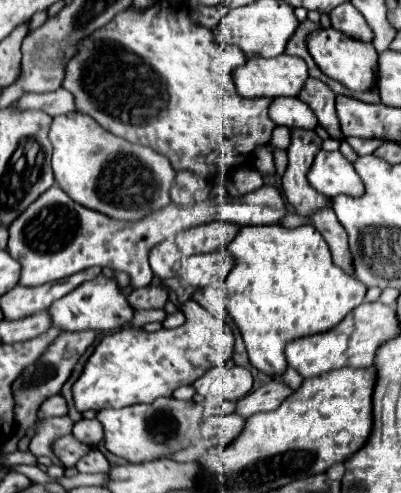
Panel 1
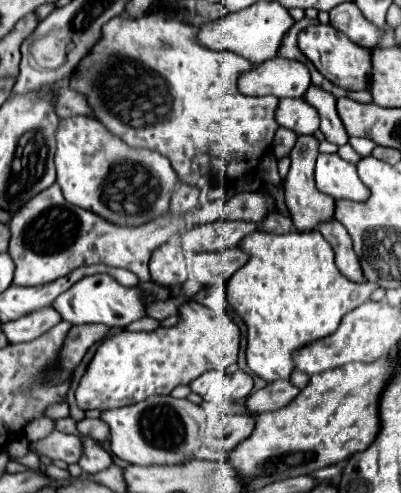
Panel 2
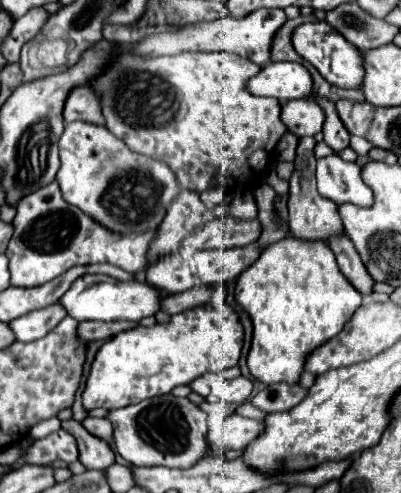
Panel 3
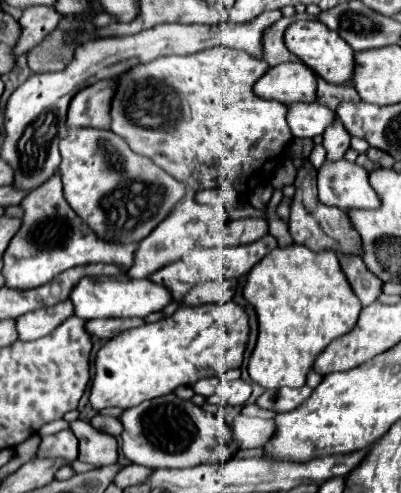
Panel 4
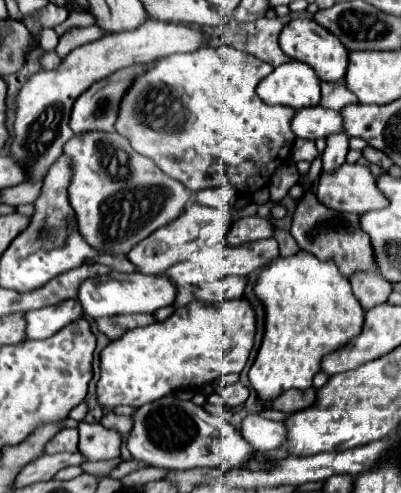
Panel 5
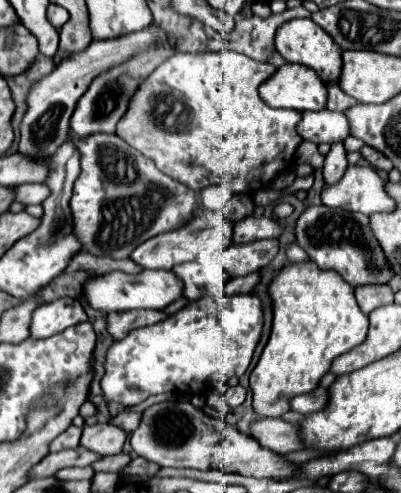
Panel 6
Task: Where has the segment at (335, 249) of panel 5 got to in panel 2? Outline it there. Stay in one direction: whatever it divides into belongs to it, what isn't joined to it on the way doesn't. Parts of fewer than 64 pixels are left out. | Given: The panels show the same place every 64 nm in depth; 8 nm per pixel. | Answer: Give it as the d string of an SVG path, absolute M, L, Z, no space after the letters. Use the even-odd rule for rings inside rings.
M308 134L308 136L298 136L296 146L290 152L290 172L284 180L284 194L286 194L286 206L290 210L290 216L294 220L294 228L298 232L308 232L314 230L322 220L328 220L334 216L334 200L322 192L316 190L314 186L314 164L318 158L318 138Z

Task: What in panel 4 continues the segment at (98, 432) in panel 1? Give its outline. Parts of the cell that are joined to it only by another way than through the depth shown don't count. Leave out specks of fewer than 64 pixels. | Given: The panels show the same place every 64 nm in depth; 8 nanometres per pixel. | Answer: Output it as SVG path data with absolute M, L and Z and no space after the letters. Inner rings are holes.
M94 416L90 420L90 426L100 430L100 432L106 432L110 436L118 436L122 432L122 424L112 416Z

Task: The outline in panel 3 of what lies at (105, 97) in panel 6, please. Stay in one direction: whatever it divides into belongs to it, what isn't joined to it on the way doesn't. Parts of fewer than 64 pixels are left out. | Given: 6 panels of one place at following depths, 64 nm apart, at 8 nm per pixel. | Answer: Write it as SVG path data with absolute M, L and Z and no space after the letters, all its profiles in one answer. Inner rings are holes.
M78 86L72 88L66 104L64 104L64 120L74 122L74 120L86 120L92 124L104 124L102 112L100 112L100 100L88 86Z

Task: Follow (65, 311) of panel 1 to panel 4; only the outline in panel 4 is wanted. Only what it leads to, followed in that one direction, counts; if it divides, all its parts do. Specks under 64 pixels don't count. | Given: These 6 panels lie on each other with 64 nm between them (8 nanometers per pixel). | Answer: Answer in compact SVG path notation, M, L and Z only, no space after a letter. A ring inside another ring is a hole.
M126 274L122 276L86 276L76 284L72 290L72 296L68 298L74 306L74 316L82 320L92 320L92 318L146 318L152 312L160 312L166 304L172 302L170 292L160 286L150 282L148 278L144 280L134 280L128 278Z

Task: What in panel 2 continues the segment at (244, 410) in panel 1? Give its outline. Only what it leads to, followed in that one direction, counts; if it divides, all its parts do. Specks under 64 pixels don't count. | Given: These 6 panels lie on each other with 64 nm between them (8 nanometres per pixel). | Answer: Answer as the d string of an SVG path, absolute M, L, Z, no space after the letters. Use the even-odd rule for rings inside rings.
M276 380L266 384L264 388L252 392L246 398L246 410L250 416L260 414L260 412L268 412L268 410L278 410L282 406L286 406L292 398L296 398L300 390L296 386L292 386L288 380Z

